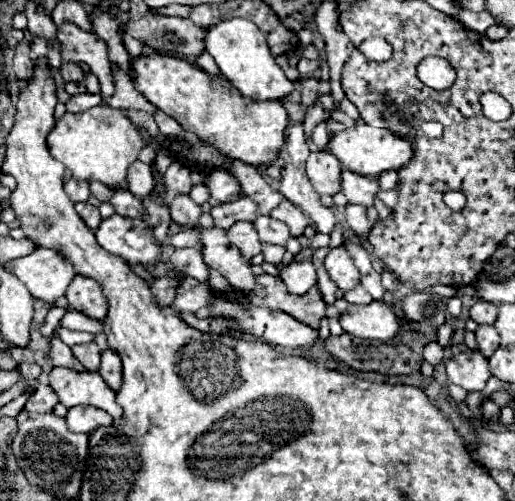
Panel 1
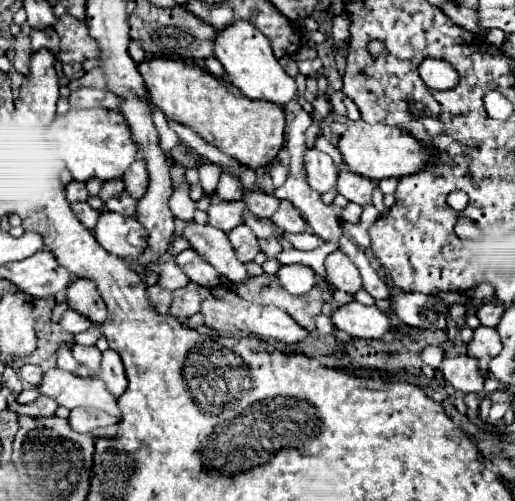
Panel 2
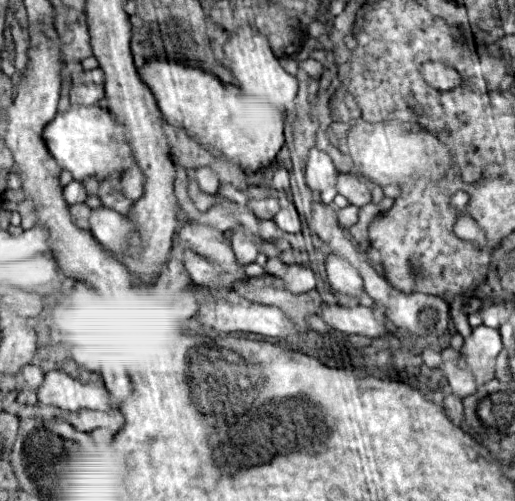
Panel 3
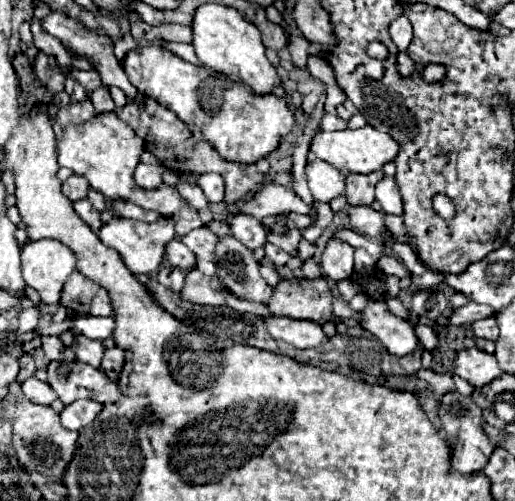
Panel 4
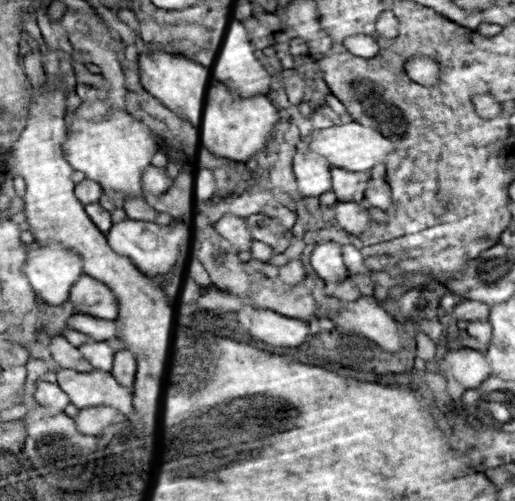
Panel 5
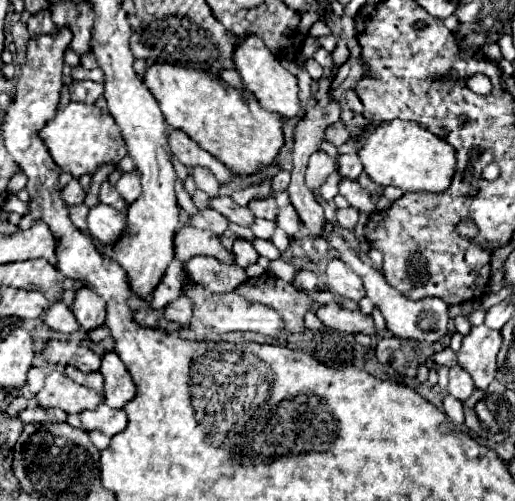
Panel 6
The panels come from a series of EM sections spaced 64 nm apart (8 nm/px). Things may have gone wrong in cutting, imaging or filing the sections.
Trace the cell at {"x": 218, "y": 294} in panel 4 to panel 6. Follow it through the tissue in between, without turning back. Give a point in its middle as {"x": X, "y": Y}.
{"x": 181, "y": 311}

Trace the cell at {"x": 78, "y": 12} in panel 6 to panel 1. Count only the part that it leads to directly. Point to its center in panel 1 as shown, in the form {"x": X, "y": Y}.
{"x": 77, "y": 47}

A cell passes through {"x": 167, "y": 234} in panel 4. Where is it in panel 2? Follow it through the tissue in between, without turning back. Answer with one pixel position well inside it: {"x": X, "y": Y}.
{"x": 125, "y": 238}

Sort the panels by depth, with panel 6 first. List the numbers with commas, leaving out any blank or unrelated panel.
6, 3, 2, 1, 5, 4

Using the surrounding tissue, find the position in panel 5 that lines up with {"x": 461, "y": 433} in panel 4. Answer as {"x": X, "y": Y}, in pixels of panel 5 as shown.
{"x": 456, "y": 432}

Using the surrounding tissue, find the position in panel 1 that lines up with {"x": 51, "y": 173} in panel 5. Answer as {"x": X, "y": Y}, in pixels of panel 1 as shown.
{"x": 39, "y": 170}

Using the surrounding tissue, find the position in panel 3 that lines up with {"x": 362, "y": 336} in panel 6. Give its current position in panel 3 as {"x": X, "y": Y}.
{"x": 362, "y": 336}

